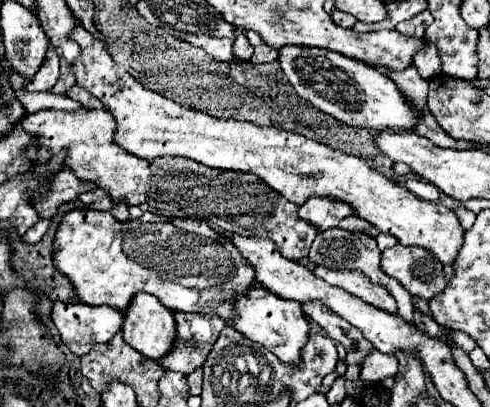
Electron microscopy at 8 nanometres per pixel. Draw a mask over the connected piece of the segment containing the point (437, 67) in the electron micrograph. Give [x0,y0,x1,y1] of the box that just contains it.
[413,39,442,80]

